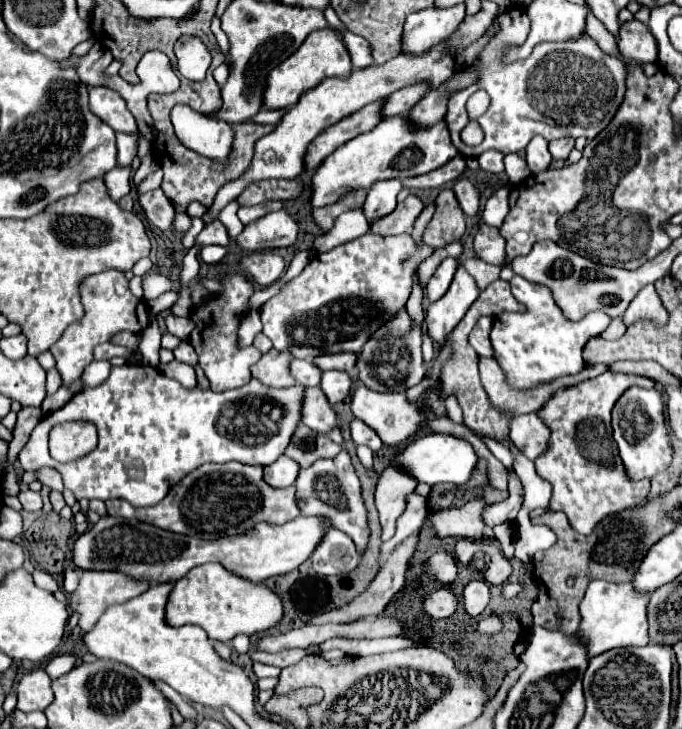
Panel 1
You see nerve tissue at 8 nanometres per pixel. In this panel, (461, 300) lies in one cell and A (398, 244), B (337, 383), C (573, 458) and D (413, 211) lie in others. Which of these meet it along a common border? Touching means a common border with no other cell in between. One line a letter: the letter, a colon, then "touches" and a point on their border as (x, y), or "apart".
A: apart
B: apart
C: apart
D: apart

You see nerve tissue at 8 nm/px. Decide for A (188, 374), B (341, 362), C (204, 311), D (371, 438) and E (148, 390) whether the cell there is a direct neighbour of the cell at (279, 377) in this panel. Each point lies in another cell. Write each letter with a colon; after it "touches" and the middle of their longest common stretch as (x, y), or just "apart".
A: apart
B: apart
C: touches (253, 364)
D: apart
E: touches (271, 386)

